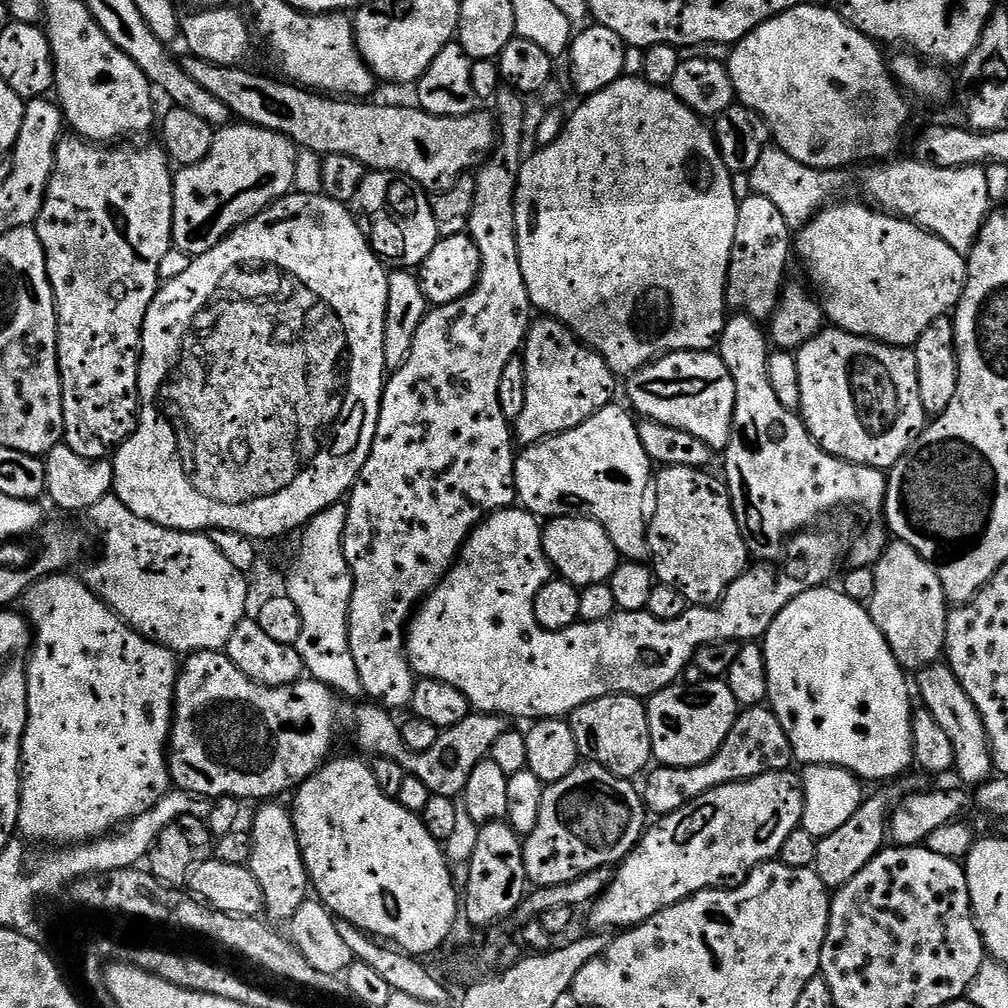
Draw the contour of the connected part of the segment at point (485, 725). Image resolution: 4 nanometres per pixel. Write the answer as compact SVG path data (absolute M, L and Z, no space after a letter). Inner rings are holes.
M360 702L356 705L357 708L348 716L348 728L352 731L353 742L361 748L359 751L369 752L369 757L372 758L381 756L398 762L409 776L426 782L433 796L459 797L470 779L474 766L489 759L495 740L510 728L505 717L470 714L465 720L458 722L458 726L443 729L430 750L416 753L407 748L400 733L401 725L392 717L395 715L389 709L371 702Z

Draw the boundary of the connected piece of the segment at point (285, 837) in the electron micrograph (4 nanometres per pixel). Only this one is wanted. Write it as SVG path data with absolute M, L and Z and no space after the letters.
M264 802L257 808L260 809L250 827L251 844L247 867L252 869L254 878L258 878L258 886L262 886L264 912L273 921L291 922L298 906L302 906L310 896L308 871L296 837L296 827L291 811L285 805L283 808L280 802Z

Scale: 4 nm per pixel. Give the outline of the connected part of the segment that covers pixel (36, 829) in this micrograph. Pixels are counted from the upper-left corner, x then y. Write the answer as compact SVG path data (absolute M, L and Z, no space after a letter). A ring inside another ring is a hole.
M53 574L44 576L36 581L22 597L23 611L26 613L27 619L30 621L32 631L34 633L34 643L32 651L28 658L28 721L26 722L26 730L24 731L24 741L22 742L22 754L20 755L20 823L19 831L23 833L29 841L45 840L46 843L52 844L48 846L71 846L73 844L84 844L88 840L97 840L99 836L106 836L109 832L125 825L134 816L140 816L146 810L150 810L150 806L154 806L165 796L170 790L172 784L172 775L168 772L168 736L172 732L172 713L176 706L176 677L180 675L180 664L178 663L177 653L171 652L166 646L155 644L153 640L147 640L142 634L138 634L131 626L129 626L123 618L115 612L110 606L106 606L106 602L102 602L94 593L84 585L83 579L76 580L69 574Z

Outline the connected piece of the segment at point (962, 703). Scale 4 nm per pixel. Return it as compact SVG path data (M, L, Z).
M937 662L934 664L929 664L927 667L919 669L917 671L916 676L918 676L917 680L914 680L914 684L916 687L916 684L918 686L918 690L916 689L917 695L918 695L918 700L920 703L920 700L923 705L923 707L928 711L930 714L934 714L934 719L937 720L938 726L942 726L942 730L946 730L946 734L950 738L950 742L954 742L954 758L956 759L956 766L954 769L955 775L960 775L962 779L965 780L963 783L965 785L972 784L971 786L979 786L984 783L985 780L989 779L993 775L994 772L994 765L992 763L992 747L990 746L990 742L988 741L988 735L986 734L986 726L982 722L982 718L978 714L978 710L974 706L974 702L970 702L970 694L966 694L966 690L962 689L961 683L958 682L957 676L953 674L952 668L949 667L947 664L942 663L942 662Z

